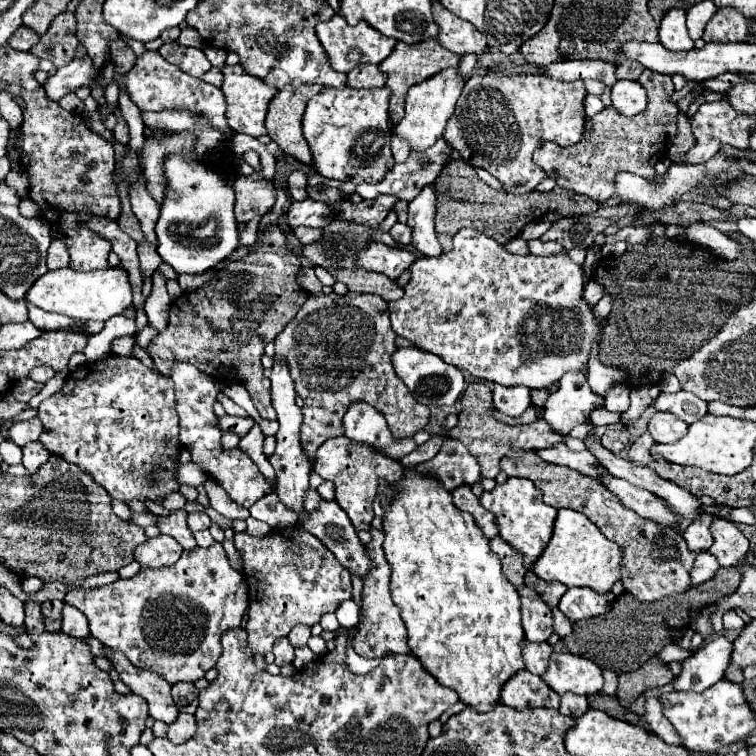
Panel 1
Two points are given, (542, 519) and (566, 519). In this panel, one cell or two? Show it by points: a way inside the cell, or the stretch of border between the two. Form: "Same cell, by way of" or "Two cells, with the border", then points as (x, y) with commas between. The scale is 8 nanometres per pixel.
Two cells, with the border (530, 570), (534, 561), (538, 559), (543, 548), (550, 541), (557, 510)

